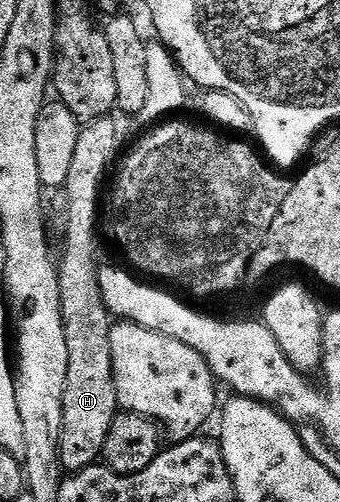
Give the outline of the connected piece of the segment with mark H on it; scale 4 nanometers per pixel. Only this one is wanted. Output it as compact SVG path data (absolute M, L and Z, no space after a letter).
M110 115L100 116L98 120L80 127L77 150L73 150L73 162L69 165L69 178L65 185L67 233L63 236L63 257L58 257L57 267L69 364L63 391L59 464L71 474L91 467L102 457L105 438L109 438L109 426L113 426L113 418L120 411L111 349L113 317L103 301L99 268L95 264L95 219L101 216L99 191L103 188L107 167L111 163L114 165L120 155L119 128L111 119Z

